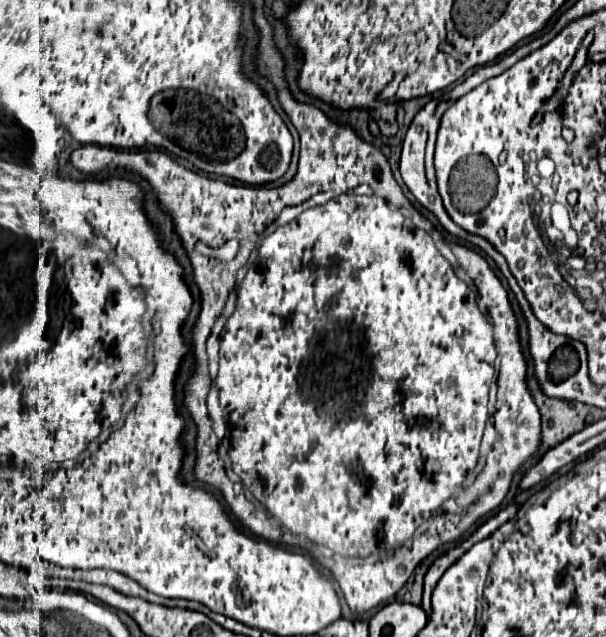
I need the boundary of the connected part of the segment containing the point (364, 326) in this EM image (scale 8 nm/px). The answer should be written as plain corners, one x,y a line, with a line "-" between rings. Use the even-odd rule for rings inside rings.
257,27
257,35
259,35
259,41
257,41
257,55
255,55
255,57
257,57
257,73
259,73
259,75
263,75
263,77
267,77
267,79
269,79
269,81
271,81
271,83
273,83
273,87
275,87
275,91
277,91
277,99
279,99
279,105
281,105
281,107
283,107
283,111
285,111
285,113
287,113
287,117
289,117
289,121
291,121
291,123
293,123
293,125
295,125
295,129
297,129
297,131
299,131
299,139
301,139
301,157
299,157
299,169
297,169
297,175
301,175
301,177
303,177
303,175
321,175
321,179
313,179
313,183
297,183
297,175
295,175
295,179
293,179
293,181
289,181
289,207
286,207
286,208
285,208
285,209
283,209
283,211
282,211
282,212
281,212
281,215
280,215
280,216
279,216
279,218
278,218
278,219
277,219
277,220
276,220
276,221
275,221
275,222
272,222
272,223
271,223
271,224
269,224
269,215
273,215
273,211
269,211
269,207
261,207
261,195
265,195
265,203
269,203
269,191
253,191
253,187
245,187
245,185
229,185
229,183
225,183
225,181
221,181
221,179
211,179
211,177
205,177
205,175
203,175
203,174
201,174
201,173
198,173
198,172
194,172
194,171
191,171
191,170
189,170
189,169
185,169
185,167
183,167
183,165
179,165
179,163
177,163
177,161
173,161
173,159
171,159
171,157
169,157
169,155
167,155
167,153
163,153
163,151
115,151
115,149
105,149
105,147
89,147
89,145
85,145
85,147
79,147
79,149
75,149
75,151
73,151
73,155
71,155
71,163
73,163
73,165
75,165
75,167
77,167
77,169
79,169
79,171
81,171
81,173
85,173
85,175
99,175
99,173
103,173
103,171
107,171
107,169
119,169
119,167
121,167
121,169
131,169
131,171
135,171
135,173
139,173
139,175
143,175
143,177
145,177
145,179
147,179
147,181
149,181
149,183
151,183
151,185
153,185
153,189
155,189
155,191
157,191
157,197
159,197
159,201
161,201
161,203
163,203
163,205
165,205
165,209
167,209
167,211
169,211
169,213
171,213
171,217
173,217
173,219
175,219
175,223
177,223
177,233
179,233
179,237
181,237
181,239
183,239
183,245
185,245
185,249
187,249
187,253
189,253
189,259
191,259
191,263
193,263
193,269
195,269
195,281
197,281
197,285
199,285
199,289
201,289
201,299
203,299
203,303
201,303
201,305
203,305
203,307
201,307
201,313
199,313
199,319
197,319
197,325
195,325
195,329
193,329
193,345
195,345
195,359
197,359
197,369
195,369
195,377
191,377
191,379
189,379
189,383
187,383
187,389
185,389
185,405
187,405
187,409
189,409
189,411
191,411
191,415
193,415
193,421
195,421
195,423
197,423
197,465
195,465
195,477
197,477
197,479
199,479
199,481
201,481
201,483
203,483
203,485
213,485
213,487
217,487
217,489
221,489
221,493
223,493
223,497
225,497
225,499
227,499
227,505
229,505
229,507
231,507
231,511
233,511
233,515
235,515
235,517
237,517
237,519
239,519
239,521
241,521
241,523
245,523
245,525
247,525
247,527
249,527
249,529
251,529
251,531
253,531
253,533
255,533
255,535
259,535
259,537
263,537
263,539
267,539
267,541
271,541
271,543
287,543
287,544
288,544
288,545
292,545
292,546
295,546
295,547
298,547
298,548
300,548
300,549
303,549
303,550
304,550
304,551
307,551
307,552
308,552
308,554
309,554
309,555
310,555
310,556
311,556
311,557
312,557
312,558
313,558
313,559
314,559
314,560
315,560
315,561
316,561
316,562
317,562
317,563
319,563
319,565
323,565
323,567
325,567
325,569
327,569
327,571
331,571
331,573
333,573
333,577
335,577
335,579
337,579
337,583
339,583
339,587
341,587
341,591
343,591
343,595
345,595
345,601
347,601
347,603
349,603
349,607
351,607
351,611
355,611
355,613
365,613
365,611
369,611
369,609
373,609
373,607
377,607
377,605
379,605
379,603
383,603
383,602
386,602
386,601
387,601
387,600
388,600
388,599
389,599
389,597
391,597
391,595
395,595
395,593
397,593
397,591
399,591
399,589
401,589
401,588
402,588
402,587
403,587
403,586
404,586
404,585
405,585
405,584
406,584
406,582
407,582
407,579
409,579
409,576
410,576
410,575
411,575
411,573
413,573
413,571
415,571
415,567
417,567
417,565
419,565
419,563
421,563
421,561
423,561
423,559
425,559
425,557
427,557
427,555
429,555
429,553
431,553
431,551
433,551
433,549
437,549
437,547
439,547
439,545
443,545
443,543
447,543
447,541
453,541
453,539
457,539
457,537
459,537
459,535
461,535
461,533
463,533
463,531
465,531
465,529
469,529
469,527
471,527
471,525
473,525
473,523
475,523
475,521
477,521
477,519
479,519
479,517
483,517
483,515
487,515
487,513
491,513
491,511
495,511
495,509
497,509
497,507
499,507
499,505
501,505
501,501
503,501
503,499
505,499
505,495
507,495
507,491
509,491
509,485
511,485
511,479
513,479
513,473
515,473
515,471
517,471
517,469
519,469
519,465
521,465
521,463
525,463
525,461
527,461
527,459
529,459
529,457
531,457
531,455
533,455
533,453
535,453
535,451
537,451
537,447
539,447
539,443
541,443
541,417
539,417
539,409
537,409
537,405
535,405
535,401
533,401
533,397
531,397
531,395
529,395
529,389
527,389
527,383
525,383
525,371
527,371
527,363
525,363
525,357
523,357
523,353
521,353
521,345
519,345
519,337
517,337
517,319
515,319
515,315
513,315
513,309
511,309
511,305
509,305
509,299
507,299
507,291
505,291
505,289
503,289
503,285
501,285
501,281
499,281
499,279
497,279
497,277
495,277
495,273
493,273
493,271
491,271
491,269
489,269
489,265
487,265
487,261
485,261
485,259
483,259
483,257
477,257
477,255
479,255
479,253
473,253
473,251
471,251
471,249
467,249
467,247
459,247
459,245
457,245
457,247
450,247
450,243
453,243
453,242
449,242
449,241
447,241
447,240
445,240
445,239
444,239
444,238
443,238
443,237
442,237
442,234
441,234
441,233
437,233
437,231
435,231
435,227
433,227
433,225
431,225
431,223
429,223
429,221
427,221
427,219
425,219
425,217
423,217
423,215
421,215
421,213
419,213
419,211
417,211
417,209
413,209
413,205
411,205
411,203
409,203
409,201
407,201
407,197
405,197
405,195
403,195
403,191
401,191
401,187
399,187
399,185
397,185
397,181
395,181
395,179
393,179
393,173
391,173
391,167
389,167
389,163
387,163
387,159
385,159
385,155
383,155
383,153
381,153
381,151
379,151
379,149
377,149
377,147
373,147
373,145
369,145
369,143
365,143
365,141
363,141
363,139
359,139
359,137
357,137
357,135
355,135
355,131
353,131
353,129
351,129
351,127
349,127
349,125
347,125
347,127
343,127
343,125
337,125
337,123
333,123
333,121
331,121
331,119
329,119
329,117
325,117
325,115
323,115
323,113
321,113
321,111
319,111
319,109
317,109
317,107
313,107
313,105
305,105
305,103
297,103
297,101
295,101
295,99
293,99
293,97
291,97
291,93
289,93
289,91
287,91
287,83
285,83
285,79
283,79
283,57
281,57
281,53
279,53
279,51
277,51
277,49
275,49
275,45
273,45
273,39
271,39
271,35
273,35
273,29
271,29
271,27
-
363,183
365,183
365,185
369,185
369,187
371,187
371,189
373,189
373,193
375,193
375,195
381,195
381,197
383,197
383,199
381,199
381,197
375,197
375,195
371,195
371,197
359,197
359,195
339,195
339,197
335,197
335,196
336,196
336,195
337,195
337,193
336,193
336,192
335,192
335,191
343,191
343,193
353,193
353,189
355,189
355,187
357,187
357,185
363,185
-
253,227
267,227
267,228
266,228
266,230
265,230
265,232
264,232
264,233
263,233
263,236
262,236
262,237
265,237
265,236
267,236
267,235
269,235
269,234
271,234
271,233
273,233
273,232
274,232
274,231
275,231
275,230
276,230
276,229
277,229
277,231
275,231
275,233
273,233
273,235
271,235
271,237
267,237
267,239
265,239
265,243
263,243
263,273
259,273
259,275
261,275
261,277
253,277
253,279
251,279
251,277
247,277
247,279
245,279
245,281
243,281
243,285
241,285
241,287
239,287
239,295
237,295
237,292
235,292
235,293
233,293
233,294
232,294
232,297
229,297
229,295
231,295
231,291
233,291
233,287
235,287
235,275
237,275
237,267
241,267
241,257
237,257
237,259
235,259
235,261
231,261
231,263
223,263
223,261
219,261
219,259
213,259
213,257
209,257
209,249
215,249
215,247
223,247
223,245
225,245
225,243
227,243
227,241
229,241
229,239
235,239
235,237
241,237
241,245
243,245
243,247
253,247
253,243
255,243
255,237
257,237
257,233
259,233
259,231
253,231
-
441,254
442,254
442,255
443,255
443,256
444,256
444,257
445,257
445,258
446,258
446,259
447,259
447,260
448,260
448,261
449,261
449,262
450,262
450,264
451,264
451,265
455,265
455,264
457,264
457,267
461,267
461,269
463,269
463,271
465,271
465,273
469,273
469,277
471,277
471,279
473,279
473,283
475,283
475,287
477,287
477,293
479,293
479,297
481,297
481,299
483,299
483,302
485,302
485,303
487,303
487,311
489,311
489,315
491,315
491,317
493,317
493,327
491,327
491,323
489,323
489,321
487,321
487,319
485,319
485,317
483,317
483,315
481,315
481,313
479,313
479,309
477,309
477,293
475,293
475,291
473,291
473,289
471,289
471,287
467,287
467,285
465,285
465,283
463,283
463,281
461,281
461,279
457,279
457,275
455,275
455,269
453,269
453,267
451,267
451,265
449,265
449,263
447,263
447,261
445,261
445,259
443,259
443,257
441,257
-
497,355
499,355
499,357
501,357
501,365
499,365
499,377
497,377
497,384
496,384
496,378
494,378
494,379
493,379
493,373
495,373
495,369
493,369
493,361
495,361
495,357
497,357
-
216,376
217,376
217,387
219,387
219,400
218,400
218,389
217,389
217,387
216,387
216,385
215,385
215,384
214,384
214,383
213,383
213,384
212,384
212,382
213,382
213,381
212,381
212,379
214,379
214,378
215,378
215,377
216,377
-
487,393
489,393
489,399
491,399
491,397
493,397
493,399
495,399
495,401
493,401
493,407
495,407
495,409
497,409
497,411
495,411
495,415
493,415
493,414
494,414
494,413
487,413
-
489,414
490,414
490,416
492,416
492,415
493,415
493,417
491,417
491,421
493,421
493,423
495,423
495,429
497,429
497,433
499,433
499,439
497,439
497,441
495,441
495,445
493,445
493,449
491,449
491,451
489,451
489,453
485,453
485,455
481,455
481,449
480,449
480,456
479,456
479,445
481,445
481,437
483,437
483,427
485,427
485,421
487,421
487,419
489,419
-
227,421
229,421
229,433
231,433
231,435
229,435
229,441
231,441
231,449
229,449
229,457
231,457
231,461
233,461
233,471
235,471
235,473
237,473
237,475
239,475
239,478
240,478
240,480
241,480
241,481
231,481
231,479
229,479
229,477
227,477
227,473
225,473
225,465
223,465
223,461
221,461
221,457
219,457
219,451
217,451
217,449
219,449
219,441
217,441
217,437
218,437
218,439
219,439
219,440
222,440
222,439
223,439
223,438
224,438
224,437
225,437
225,436
226,436
226,435
227,435
227,431
228,431
228,422
227,422
-
439,465
441,465
441,467
443,467
443,473
435,473
435,469
437,469
437,467
439,467
-
243,486
244,486
244,487
245,487
245,488
246,488
246,490
247,490
247,491
251,491
251,494
252,494
252,495
253,495
253,498
254,498
254,500
253,500
253,499
252,499
252,501
254,501
254,502
257,502
257,503
251,503
251,502
252,502
252,501
249,501
249,499
247,499
247,497
245,497
245,491
243,491
-
449,497
457,497
457,498
456,498
456,503
457,503
457,505
459,505
459,507
461,507
461,511
459,511
459,513
447,513
447,511
443,511
443,513
439,513
439,515
437,515
437,517
433,517
433,519
431,519
431,525
429,525
429,529
427,529
427,531
425,531
425,533
423,533
423,535
419,535
419,537
415,537
415,539
411,539
411,537
413,537
413,533
415,533
415,529
417,529
417,527
419,527
419,525
421,525
421,523
423,523
423,521
427,521
427,519
429,519
429,517
431,517
431,515
435,515
435,513
437,513
437,511
439,511
439,507
441,507
441,505
443,505
443,503
445,503
445,501
447,501
447,499
449,499
-
373,543
377,543
377,547
381,547
381,543
383,543
383,549
379,549
379,551
377,551
377,553
371,553
371,549
373,549
373,548
371,548
371,547
373,547

